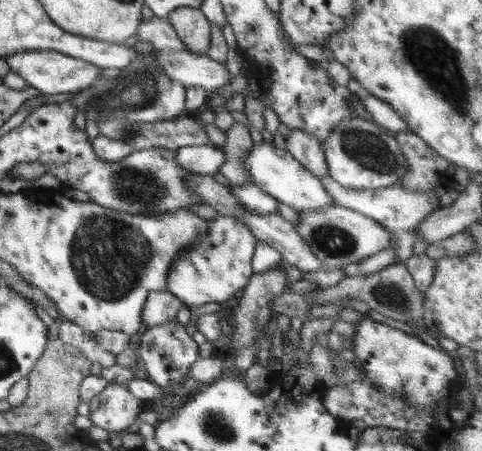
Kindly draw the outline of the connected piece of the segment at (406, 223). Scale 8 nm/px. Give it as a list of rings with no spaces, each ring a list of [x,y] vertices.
[[[329,174],[320,177],[320,180],[324,184],[325,191],[328,191],[337,206],[365,215],[377,221],[381,226],[385,226],[390,233],[393,233],[395,242],[392,247],[396,253],[394,263],[403,264],[406,259],[414,255],[413,246],[416,243],[414,233],[417,232],[419,223],[427,215],[431,215],[433,210],[440,207],[435,191],[409,191],[401,185],[380,187],[375,190],[347,189],[339,182],[336,182]]]

